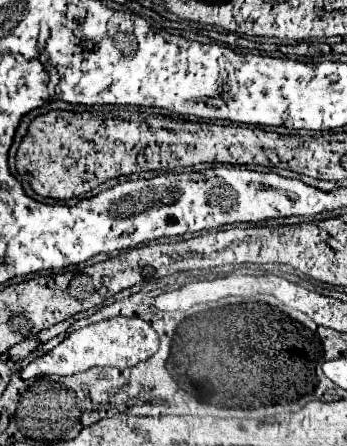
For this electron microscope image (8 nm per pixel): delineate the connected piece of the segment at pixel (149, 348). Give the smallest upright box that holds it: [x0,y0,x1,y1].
[23,317,159,379]

